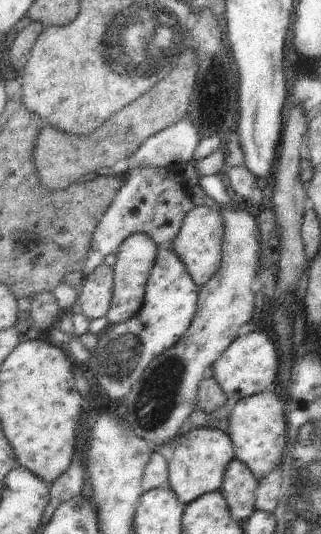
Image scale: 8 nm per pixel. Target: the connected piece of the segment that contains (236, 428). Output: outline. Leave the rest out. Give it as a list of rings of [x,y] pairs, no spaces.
[[[263,392],[238,398],[229,417],[226,434],[233,443],[235,458],[248,466],[252,475],[260,482],[284,460],[287,451],[286,404],[276,392]]]

